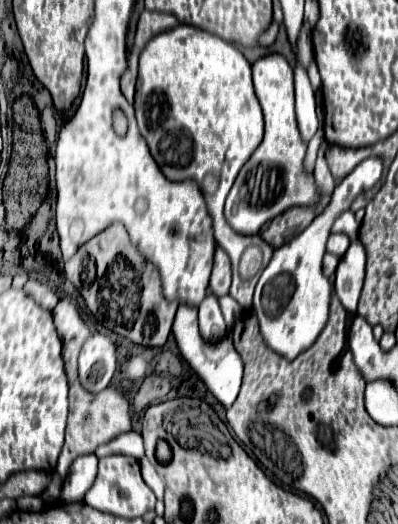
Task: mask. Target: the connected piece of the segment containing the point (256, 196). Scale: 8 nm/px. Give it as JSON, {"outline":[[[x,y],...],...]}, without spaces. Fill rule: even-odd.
{"outline":[[[268,54],[252,64],[252,78],[254,78],[254,88],[256,96],[260,100],[262,112],[264,112],[264,122],[266,122],[266,134],[262,144],[256,148],[256,152],[250,156],[250,160],[242,166],[228,198],[226,198],[226,208],[224,216],[226,222],[232,226],[232,230],[240,234],[258,234],[264,222],[272,220],[280,212],[284,212],[290,206],[310,206],[314,204],[318,208],[318,214],[322,208],[328,204],[328,198],[320,198],[316,184],[312,178],[304,172],[304,154],[306,154],[306,144],[300,138],[298,126],[296,126],[296,116],[294,116],[294,70],[288,64],[288,60],[282,54]]]}

